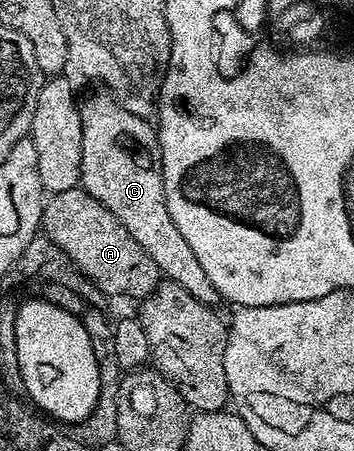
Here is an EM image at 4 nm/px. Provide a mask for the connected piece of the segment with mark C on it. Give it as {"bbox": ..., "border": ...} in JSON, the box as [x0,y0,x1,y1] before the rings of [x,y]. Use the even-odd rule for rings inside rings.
{"bbox":[80,149,222,307],"border":[[[104,149],[101,161],[89,160],[85,168],[80,170],[80,185],[102,207],[106,207],[130,231],[130,236],[136,240],[138,247],[154,259],[154,263],[160,268],[161,274],[167,280],[176,282],[194,299],[201,301],[203,305],[213,307],[221,304],[222,298],[214,283],[206,279],[206,271],[202,271],[202,263],[194,259],[194,251],[190,251],[190,243],[182,239],[174,219],[170,219],[170,211],[164,202],[164,184],[161,180],[152,177],[152,173],[144,170],[138,163],[132,162],[126,153]]]}

